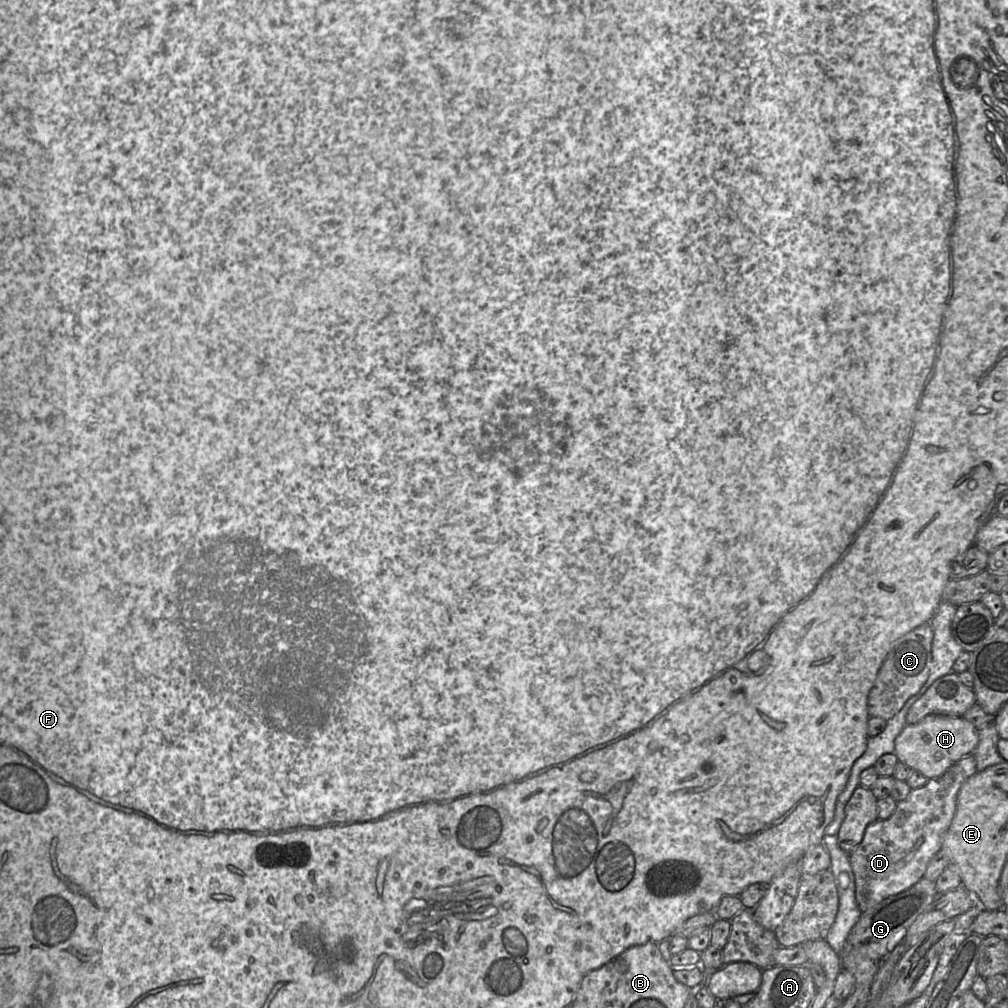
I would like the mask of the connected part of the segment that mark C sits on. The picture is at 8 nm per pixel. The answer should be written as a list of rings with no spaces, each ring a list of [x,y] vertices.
[[[930,622],[906,633],[891,646],[868,696],[869,716],[888,721],[895,716],[926,682],[931,668],[933,630]]]

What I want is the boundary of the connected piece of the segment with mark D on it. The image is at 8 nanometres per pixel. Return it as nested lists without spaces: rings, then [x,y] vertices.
[[[964,756],[942,776],[928,779],[924,786],[911,789],[905,800],[897,802],[894,813],[888,819],[877,819],[866,828],[861,843],[849,854],[855,877],[855,898],[862,913],[872,909],[884,899],[909,889],[924,877],[929,861],[942,847],[943,837],[956,811],[958,792],[962,784],[976,772],[975,757]]]

